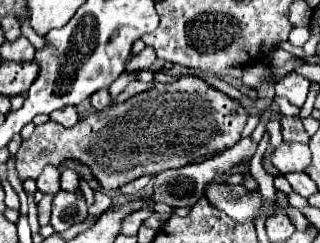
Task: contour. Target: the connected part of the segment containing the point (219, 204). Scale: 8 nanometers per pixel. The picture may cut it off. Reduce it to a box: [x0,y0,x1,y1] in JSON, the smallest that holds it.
[206,185,262,221]

